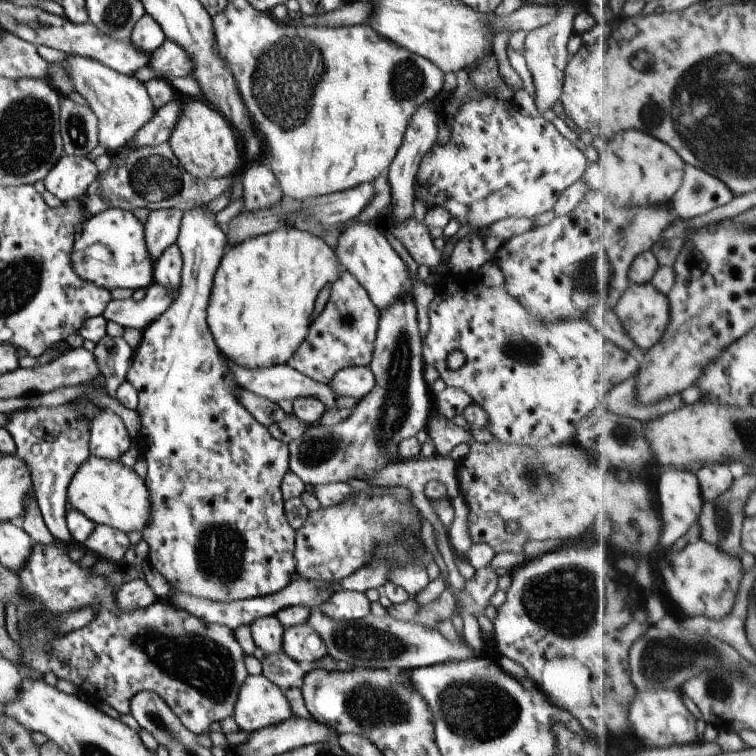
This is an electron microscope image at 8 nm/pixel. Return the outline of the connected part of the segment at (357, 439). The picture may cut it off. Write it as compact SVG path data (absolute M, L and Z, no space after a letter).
M413 294L404 296L402 300L394 302L386 310L379 311L379 324L375 342L375 349L369 367L375 376L374 388L361 398L352 408L352 412L342 422L334 425L308 425L306 432L288 444L290 452L289 470L298 475L305 485L322 486L348 482L350 480L365 481L378 470L388 464L394 464L399 459L399 444L402 440L415 437L420 430L426 429L431 414L432 398L430 385L424 380L425 363L422 358L422 341L418 326L417 307Z

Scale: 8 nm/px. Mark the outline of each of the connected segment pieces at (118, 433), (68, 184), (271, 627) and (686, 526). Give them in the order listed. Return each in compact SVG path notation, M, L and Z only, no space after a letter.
M102 410L90 427L90 454L101 459L119 461L122 454L132 446L131 437L124 422L116 413Z
M76 156L63 157L44 178L45 190L63 203L84 197L93 189L100 173L94 161Z
M275 616L254 620L250 625L251 635L255 645L264 654L276 654L283 651L284 627Z
M670 470L664 472L658 479L657 494L661 508L661 517L666 522L666 534L662 538L663 550L671 550L672 544L676 544L682 536L696 526L705 513L706 498L702 492L702 484L697 473L691 470Z

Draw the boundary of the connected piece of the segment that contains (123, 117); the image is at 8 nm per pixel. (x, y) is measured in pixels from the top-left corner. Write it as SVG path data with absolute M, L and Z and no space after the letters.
M70 55L66 62L58 62L56 66L62 66L62 70L68 72L70 80L74 82L74 90L90 104L98 118L98 142L108 152L126 145L134 138L134 134L138 134L139 128L154 118L157 111L154 102L150 100L145 83L135 77L120 74L113 68L84 56Z

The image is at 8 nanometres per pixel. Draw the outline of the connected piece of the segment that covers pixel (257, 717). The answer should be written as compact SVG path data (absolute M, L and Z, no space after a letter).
M262 673L248 675L238 693L234 720L241 730L251 733L276 726L294 716L285 692Z

